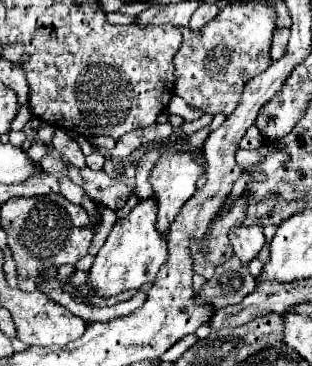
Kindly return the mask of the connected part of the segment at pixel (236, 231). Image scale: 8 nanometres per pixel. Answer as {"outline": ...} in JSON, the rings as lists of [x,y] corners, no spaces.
{"outline":[[[232,227],[230,229],[230,243],[234,247],[234,255],[240,257],[244,265],[248,265],[266,243],[262,227]]]}

